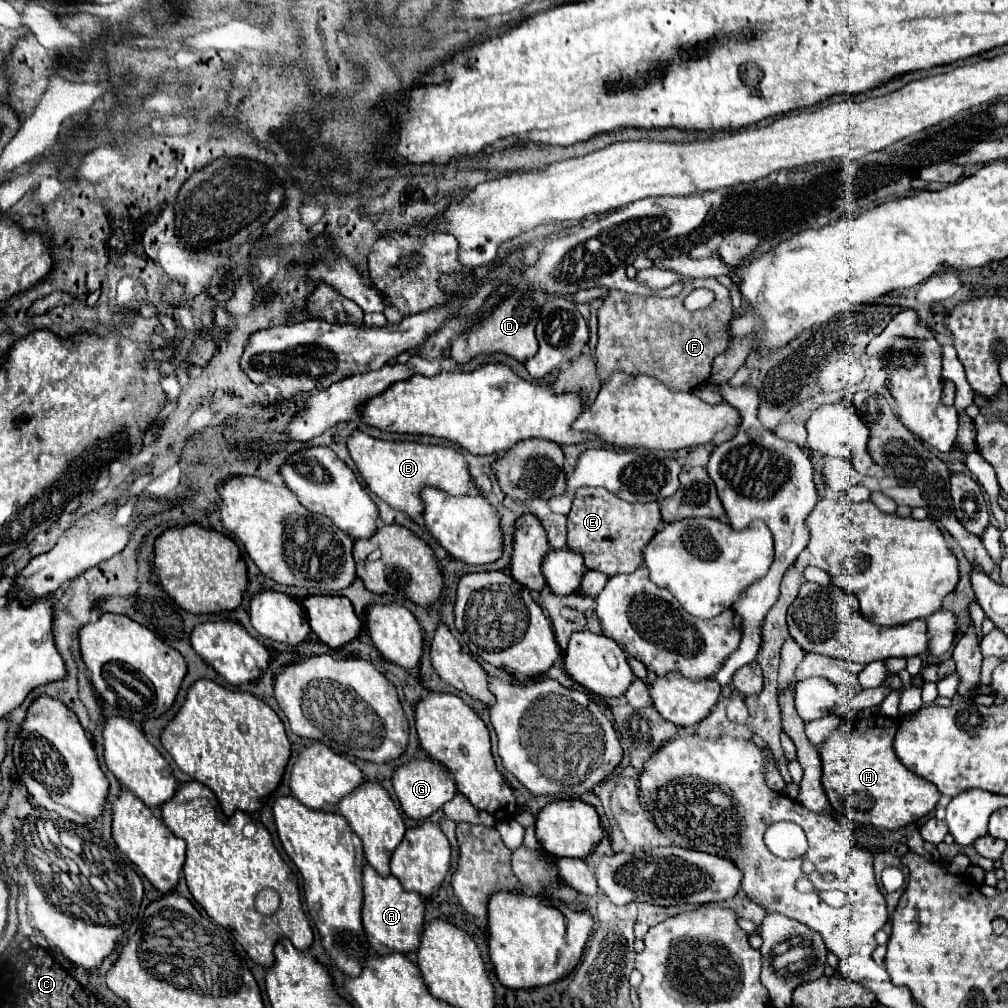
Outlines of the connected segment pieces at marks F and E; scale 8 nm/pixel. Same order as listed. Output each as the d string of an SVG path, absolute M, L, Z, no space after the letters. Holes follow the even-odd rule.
M696 278L692 282L686 282L684 290L674 298L654 298L654 296L644 298L644 296L634 296L634 294L628 294L622 290L610 290L598 310L600 328L598 328L598 344L594 350L598 380L600 380L600 384L606 384L614 372L626 372L630 376L648 374L648 376L658 378L672 392L696 390L710 380L712 360L716 358L716 354L722 354L728 348L728 336L724 330L726 330L726 322L730 318L732 318L730 290L726 286L722 286L716 278ZM696 288L710 288L716 294L716 298L714 298L712 306L698 310L698 312L688 312L682 302Z
M590 486L578 488L578 492L574 496L572 510L568 514L568 548L582 554L584 564L590 570L600 570L608 576L624 574L624 572L636 570L642 564L642 550L652 540L658 526L660 526L660 506L656 502L648 502L648 504L634 502L634 504L630 504L630 502L616 498L606 488L590 488Z

